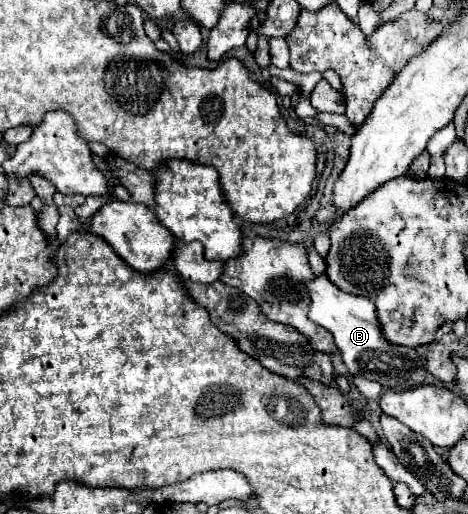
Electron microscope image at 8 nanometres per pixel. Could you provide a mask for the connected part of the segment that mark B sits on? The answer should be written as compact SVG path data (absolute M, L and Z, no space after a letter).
M326 274L306 282L306 290L312 298L310 312L308 312L310 320L314 320L318 326L326 328L334 336L334 344L340 350L342 360L352 376L374 380L382 384L382 388L386 390L410 390L426 382L428 368L422 362L410 368L410 358L408 358L410 350L406 346L390 344L384 338L380 320L376 316L376 306L372 300L342 292L328 280Z

